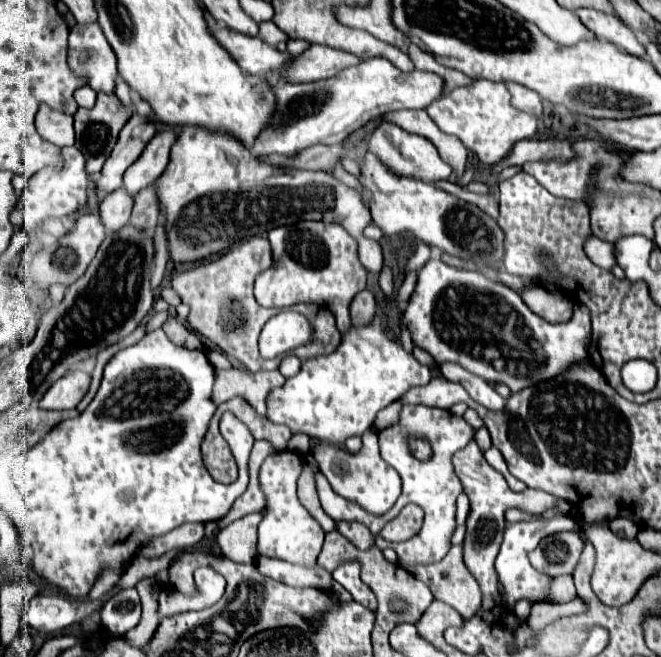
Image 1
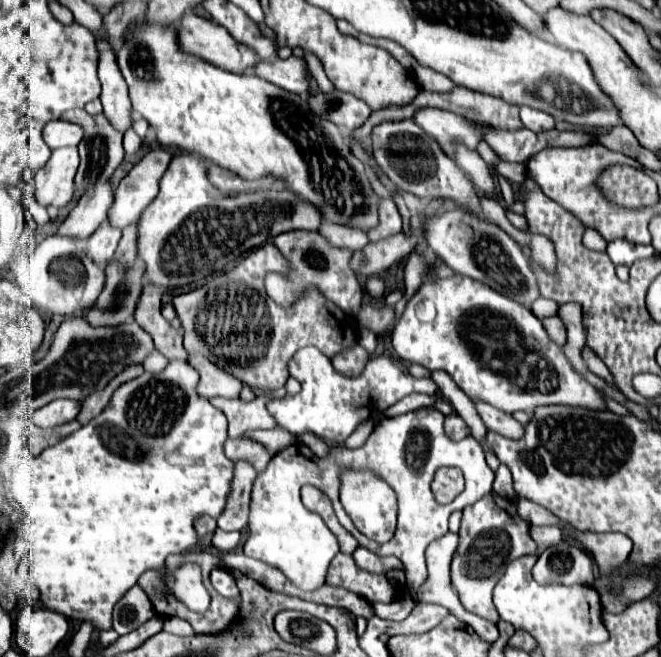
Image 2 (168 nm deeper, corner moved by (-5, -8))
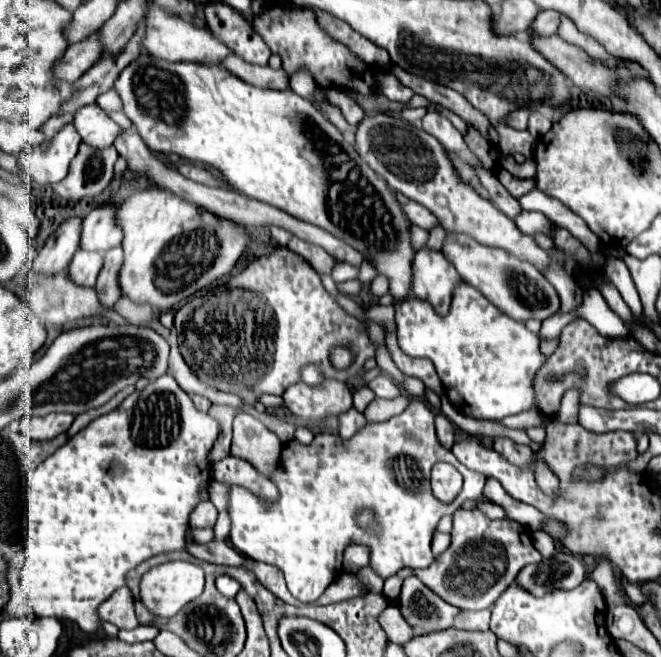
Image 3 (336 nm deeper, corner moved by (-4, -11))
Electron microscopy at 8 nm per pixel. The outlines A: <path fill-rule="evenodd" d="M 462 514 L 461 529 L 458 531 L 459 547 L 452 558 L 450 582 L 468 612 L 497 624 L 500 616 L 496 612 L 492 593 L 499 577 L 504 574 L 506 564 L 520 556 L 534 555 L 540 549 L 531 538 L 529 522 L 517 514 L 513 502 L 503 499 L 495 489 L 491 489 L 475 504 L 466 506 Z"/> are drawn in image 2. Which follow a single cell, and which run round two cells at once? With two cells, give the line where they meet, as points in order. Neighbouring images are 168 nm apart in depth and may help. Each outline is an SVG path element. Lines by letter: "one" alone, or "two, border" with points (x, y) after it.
A: one

